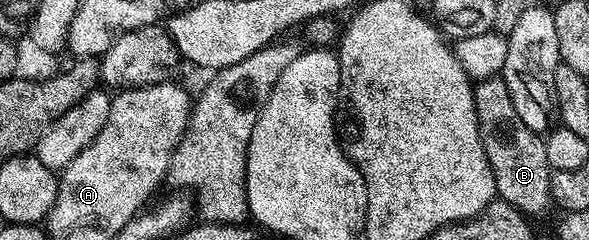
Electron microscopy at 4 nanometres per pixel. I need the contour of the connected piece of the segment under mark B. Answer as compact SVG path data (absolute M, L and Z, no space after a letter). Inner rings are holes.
M501 77L478 80L474 89L481 145L485 149L485 157L489 157L489 169L493 169L496 196L516 207L528 220L536 221L553 207L553 172L549 157L545 157L544 136L521 121L513 106L513 97L509 97L509 89Z

